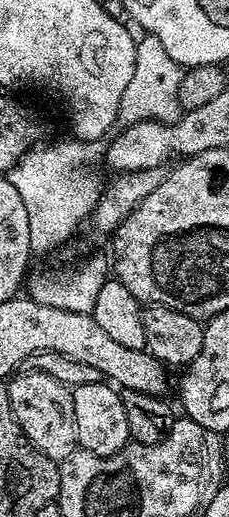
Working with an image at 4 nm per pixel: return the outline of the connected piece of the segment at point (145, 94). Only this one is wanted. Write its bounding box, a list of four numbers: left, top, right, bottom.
[118,33,183,124]

